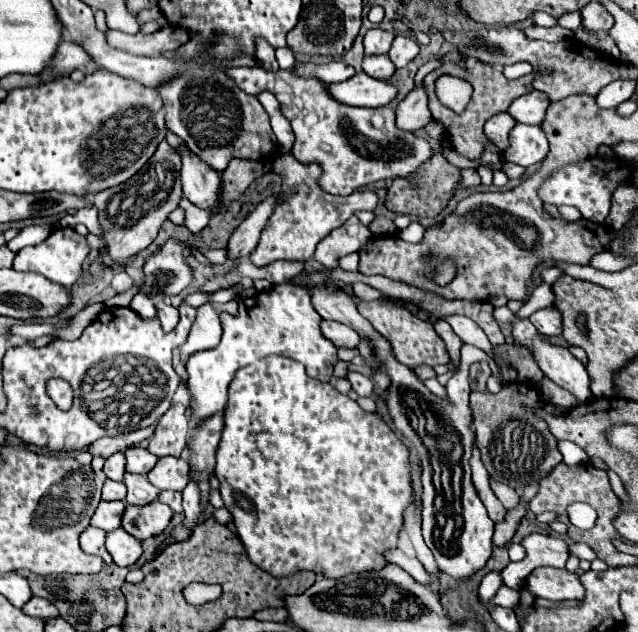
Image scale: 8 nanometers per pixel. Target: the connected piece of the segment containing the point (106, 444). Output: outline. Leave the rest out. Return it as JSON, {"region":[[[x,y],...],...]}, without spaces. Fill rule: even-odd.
{"region":[[[151,425],[151,427],[145,427],[145,429],[137,429],[137,431],[131,431],[131,433],[121,433],[121,437],[101,437],[101,439],[97,439],[91,447],[89,447],[89,451],[93,453],[93,457],[109,457],[109,455],[113,455],[113,453],[117,453],[117,451],[125,451],[127,447],[131,447],[131,445],[137,445],[137,443],[141,443],[143,439],[147,439],[147,437],[151,437],[153,435],[153,431],[155,431],[155,427],[157,425]]]}

